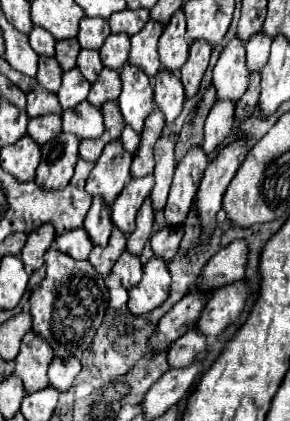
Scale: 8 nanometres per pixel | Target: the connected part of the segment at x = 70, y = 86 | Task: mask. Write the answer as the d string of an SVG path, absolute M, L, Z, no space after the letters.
M74 67L70 71L64 71L62 85L56 95L58 95L62 109L72 109L74 105L78 105L80 101L88 97L88 91L90 91L90 83L84 79L80 69Z

